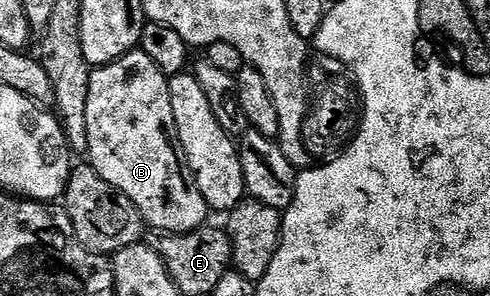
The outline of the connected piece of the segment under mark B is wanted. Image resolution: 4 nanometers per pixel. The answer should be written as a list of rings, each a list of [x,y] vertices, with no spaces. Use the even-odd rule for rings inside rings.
[[[138,48],[130,50],[125,56],[121,56],[115,62],[110,62],[107,66],[96,66],[92,69],[89,80],[89,104],[85,104],[85,124],[87,125],[86,157],[89,159],[89,165],[109,184],[116,186],[125,196],[129,196],[129,200],[133,200],[133,204],[139,209],[139,215],[148,227],[156,226],[159,230],[168,230],[168,235],[174,236],[198,231],[199,227],[208,221],[209,207],[205,196],[201,196],[197,188],[195,173],[192,172],[191,165],[187,162],[187,153],[177,145],[179,133],[173,116],[173,104],[169,100],[168,75],[163,74],[161,68],[157,68],[157,64],[153,64],[153,60],[149,60],[149,56],[145,56],[143,50]]]

